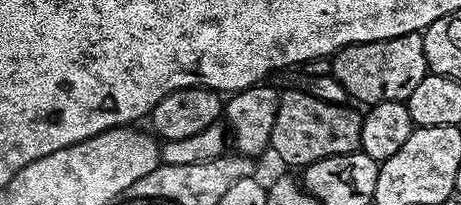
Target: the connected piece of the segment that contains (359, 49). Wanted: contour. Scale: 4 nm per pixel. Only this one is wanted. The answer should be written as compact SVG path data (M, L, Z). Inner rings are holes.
M407 33L394 39L347 45L344 49L336 50L330 64L332 64L330 66L332 76L338 79L338 83L342 83L342 87L346 87L349 98L353 102L355 100L361 101L364 107L371 107L383 101L407 102L408 97L414 91L414 87L418 87L418 83L422 83L422 79L427 77L430 72L424 39L420 33Z

